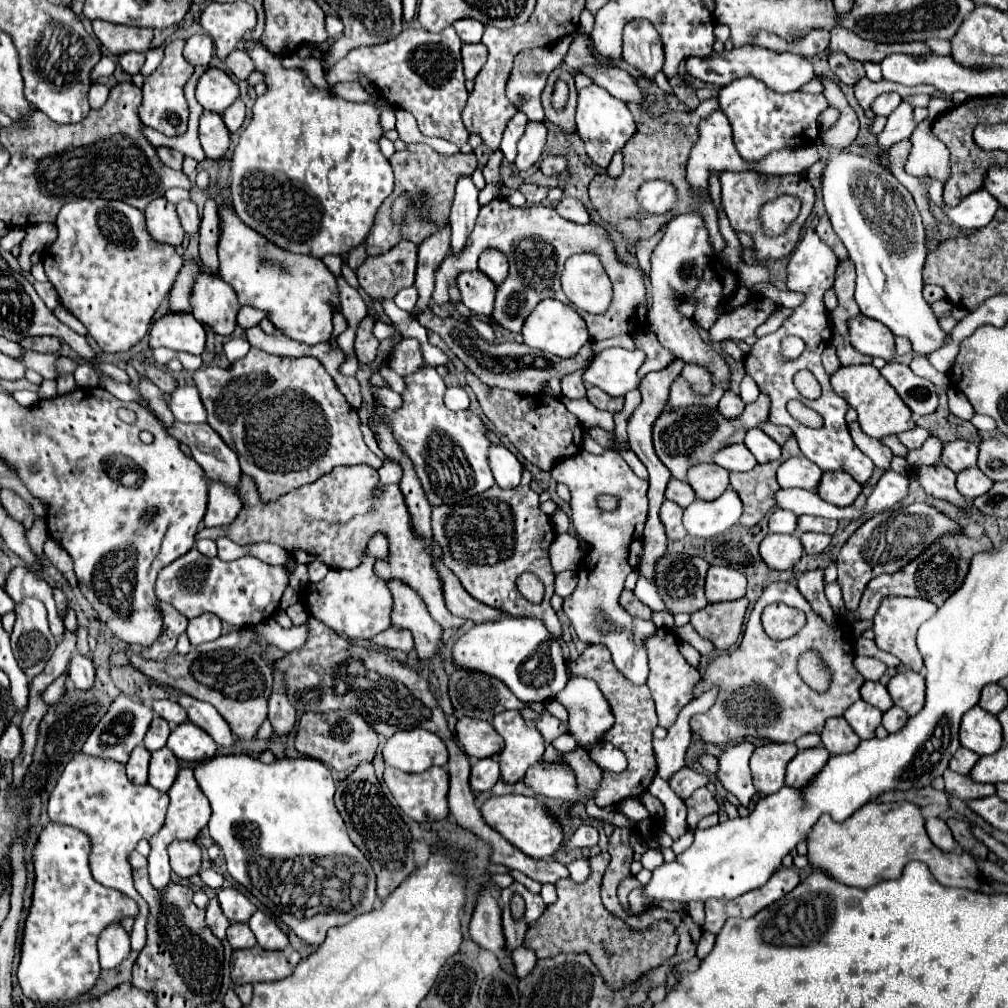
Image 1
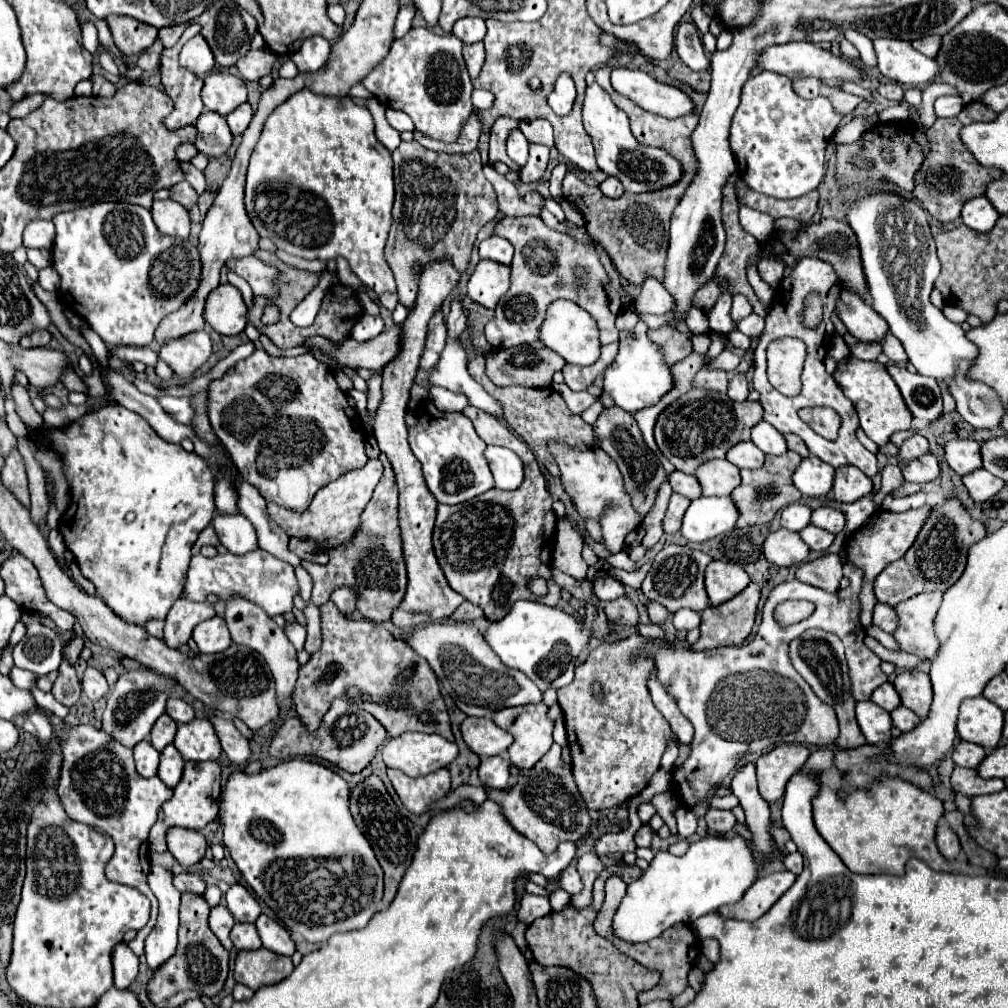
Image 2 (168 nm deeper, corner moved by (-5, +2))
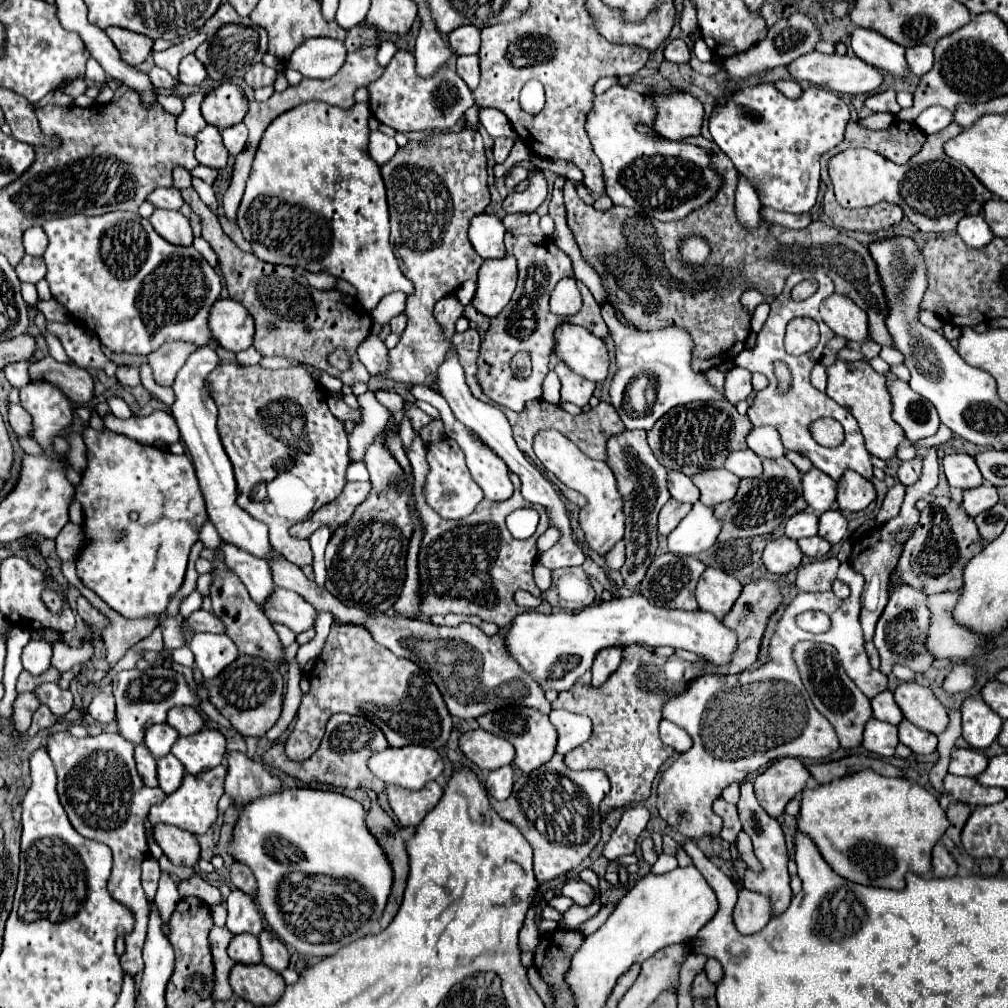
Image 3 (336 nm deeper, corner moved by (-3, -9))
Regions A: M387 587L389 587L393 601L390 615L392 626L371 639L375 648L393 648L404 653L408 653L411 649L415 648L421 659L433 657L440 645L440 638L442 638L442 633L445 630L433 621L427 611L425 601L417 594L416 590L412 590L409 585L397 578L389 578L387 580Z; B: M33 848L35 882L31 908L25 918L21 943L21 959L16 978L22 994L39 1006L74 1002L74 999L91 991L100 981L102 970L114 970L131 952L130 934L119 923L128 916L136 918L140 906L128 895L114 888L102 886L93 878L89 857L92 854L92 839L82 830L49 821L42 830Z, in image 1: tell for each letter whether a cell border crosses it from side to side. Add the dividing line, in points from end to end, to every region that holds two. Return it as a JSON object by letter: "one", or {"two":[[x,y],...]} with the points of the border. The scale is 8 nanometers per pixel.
{"A":{"two":[[392,625],[403,627],[412,634],[413,647]]},"B":{"two":[[118,924],[109,925],[97,938],[97,958],[102,969]]}}

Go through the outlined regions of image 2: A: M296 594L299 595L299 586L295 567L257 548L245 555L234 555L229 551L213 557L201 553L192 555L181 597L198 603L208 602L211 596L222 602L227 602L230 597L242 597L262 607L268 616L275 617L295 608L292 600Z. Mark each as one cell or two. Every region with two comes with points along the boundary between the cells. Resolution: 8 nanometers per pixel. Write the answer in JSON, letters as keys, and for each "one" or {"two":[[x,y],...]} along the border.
{"A":"one"}

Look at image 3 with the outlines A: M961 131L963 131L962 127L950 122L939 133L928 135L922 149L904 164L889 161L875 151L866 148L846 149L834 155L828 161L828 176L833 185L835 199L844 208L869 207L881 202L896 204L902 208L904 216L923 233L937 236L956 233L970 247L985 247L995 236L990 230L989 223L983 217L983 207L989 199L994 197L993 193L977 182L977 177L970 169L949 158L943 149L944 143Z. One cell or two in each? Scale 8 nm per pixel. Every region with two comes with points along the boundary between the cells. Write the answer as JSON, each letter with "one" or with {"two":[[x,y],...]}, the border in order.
{"A":{"two":[[982,212],[966,214],[956,224],[956,232]]}}

